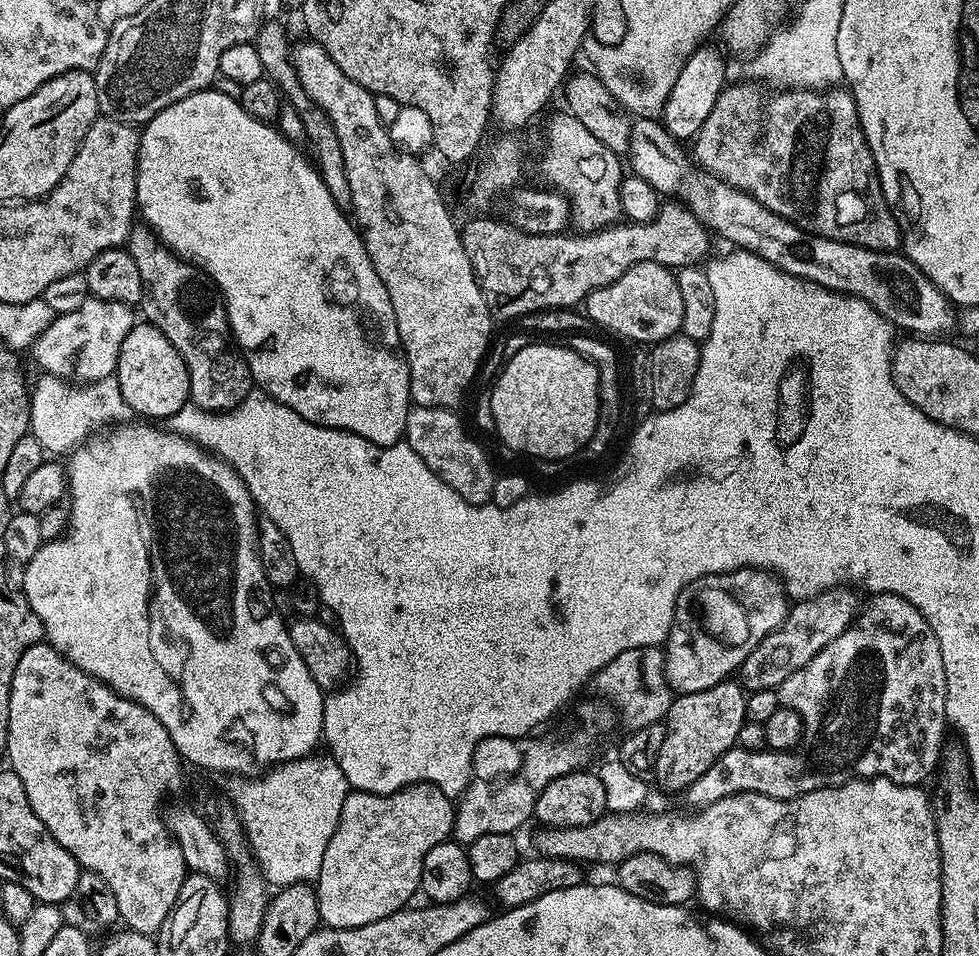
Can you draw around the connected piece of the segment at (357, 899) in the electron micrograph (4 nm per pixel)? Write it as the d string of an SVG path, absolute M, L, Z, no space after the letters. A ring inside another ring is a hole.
M408 784L404 788L399 788L397 792L391 792L383 796L375 790L367 792L349 791L346 802L342 802L342 814L338 818L338 826L334 830L334 838L330 838L330 846L326 846L326 854L322 854L322 870L314 881L316 897L318 898L318 910L320 919L329 928L357 928L358 926L370 926L370 922L378 922L378 918L393 916L409 903L412 895L420 892L420 879L422 878L422 862L426 862L426 854L434 850L442 841L449 839L454 832L454 804L438 786L433 784Z

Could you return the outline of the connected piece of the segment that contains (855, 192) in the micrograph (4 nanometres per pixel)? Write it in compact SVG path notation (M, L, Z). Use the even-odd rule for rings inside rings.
M732 86L725 87L724 91L721 93L720 97L714 103L714 108L711 110L710 114L707 115L705 122L702 124L700 131L696 133L694 137L694 143L696 143L696 156L694 152L694 160L697 165L701 169L710 170L712 175L721 177L727 184L732 184L735 188L741 189L745 192L749 192L756 201L760 204L765 204L767 208L770 209L774 214L778 214L782 218L786 218L792 224L797 224L800 228L804 229L805 232L811 232L813 236L825 236L826 238L830 238L831 240L840 240L844 244L857 244L858 246L862 246L863 248L869 248L870 250L874 250L875 252L894 252L897 251L901 247L900 243L900 227L898 226L898 222L894 218L894 214L890 210L890 206L886 202L886 198L882 194L882 186L880 185L880 179L878 178L878 170L876 169L876 163L874 162L874 154L870 150L870 146L866 142L866 138L864 137L864 131L862 130L862 126L860 125L860 119L858 118L858 110L856 109L856 103L854 102L854 98L852 97L852 93L847 90L841 90L841 92L836 92L840 90L828 90L828 91L820 91L820 90L784 90L779 94L780 96L776 96L772 100L772 105L768 108L768 113L764 113L762 109L760 109L760 100L755 96L754 93L751 92L748 88L732 88Z

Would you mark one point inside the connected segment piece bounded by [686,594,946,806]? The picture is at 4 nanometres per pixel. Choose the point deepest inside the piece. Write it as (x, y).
(873, 703)

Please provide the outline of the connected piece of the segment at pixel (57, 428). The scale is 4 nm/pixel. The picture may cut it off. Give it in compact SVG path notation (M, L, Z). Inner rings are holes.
M44 374L41 377L41 380L37 384L34 384L30 392L30 399L32 401L32 405L30 406L30 435L38 438L38 442L42 442L45 453L71 453L73 449L89 439L95 430L101 429L98 427L102 424L106 424L110 420L117 419L116 421L119 421L121 419L119 416L123 412L126 412L122 390L115 378L109 378L103 381L102 386L96 382L88 382L83 386L73 386L71 383L65 382L61 377L51 374Z

